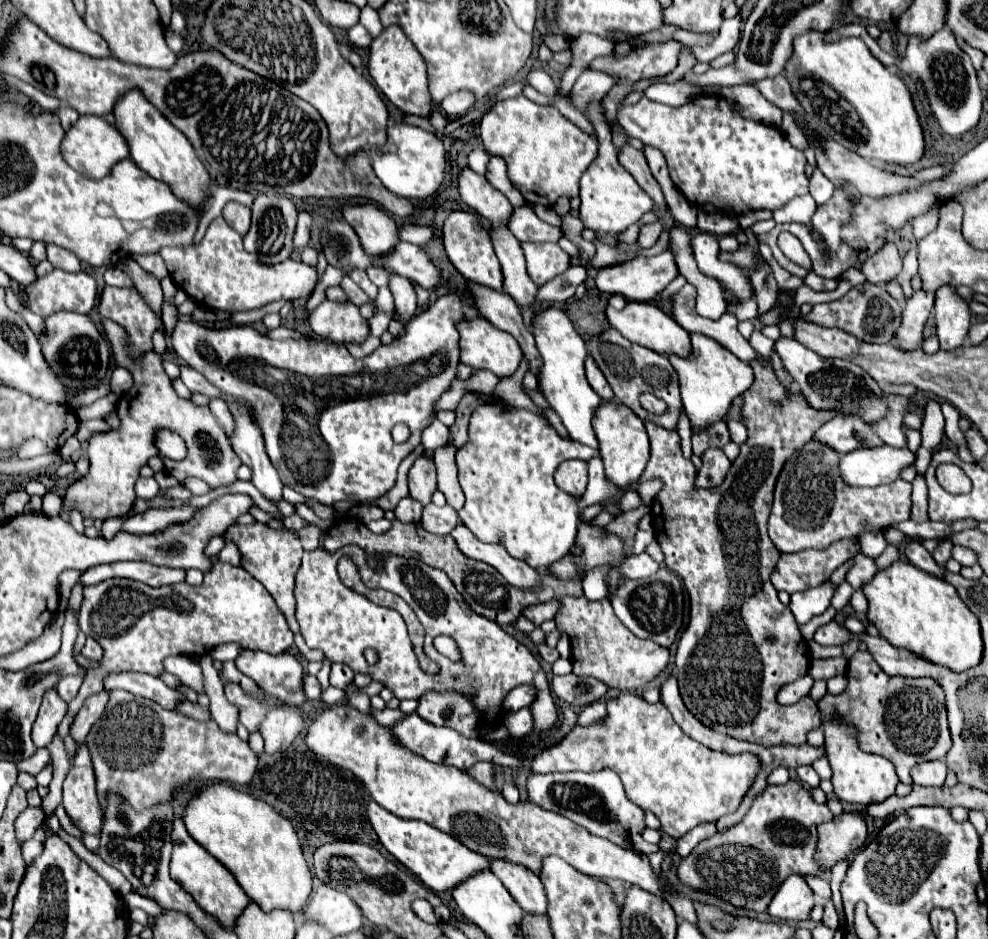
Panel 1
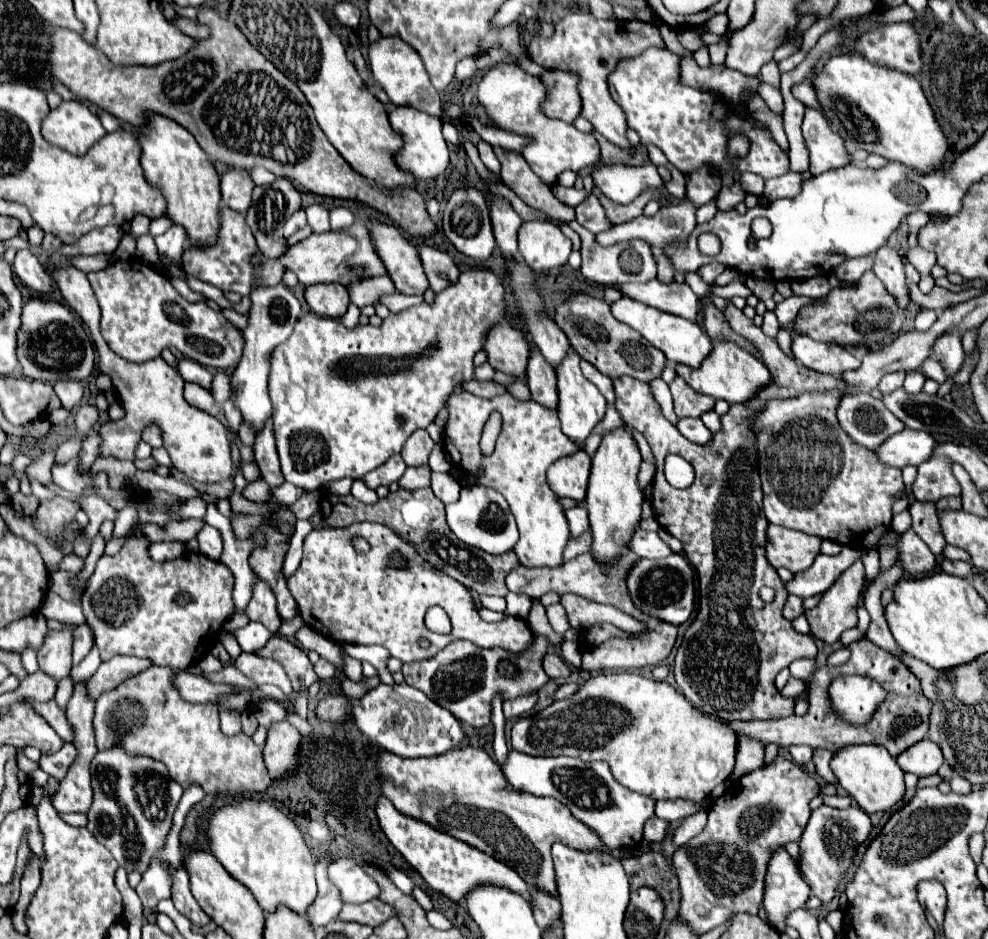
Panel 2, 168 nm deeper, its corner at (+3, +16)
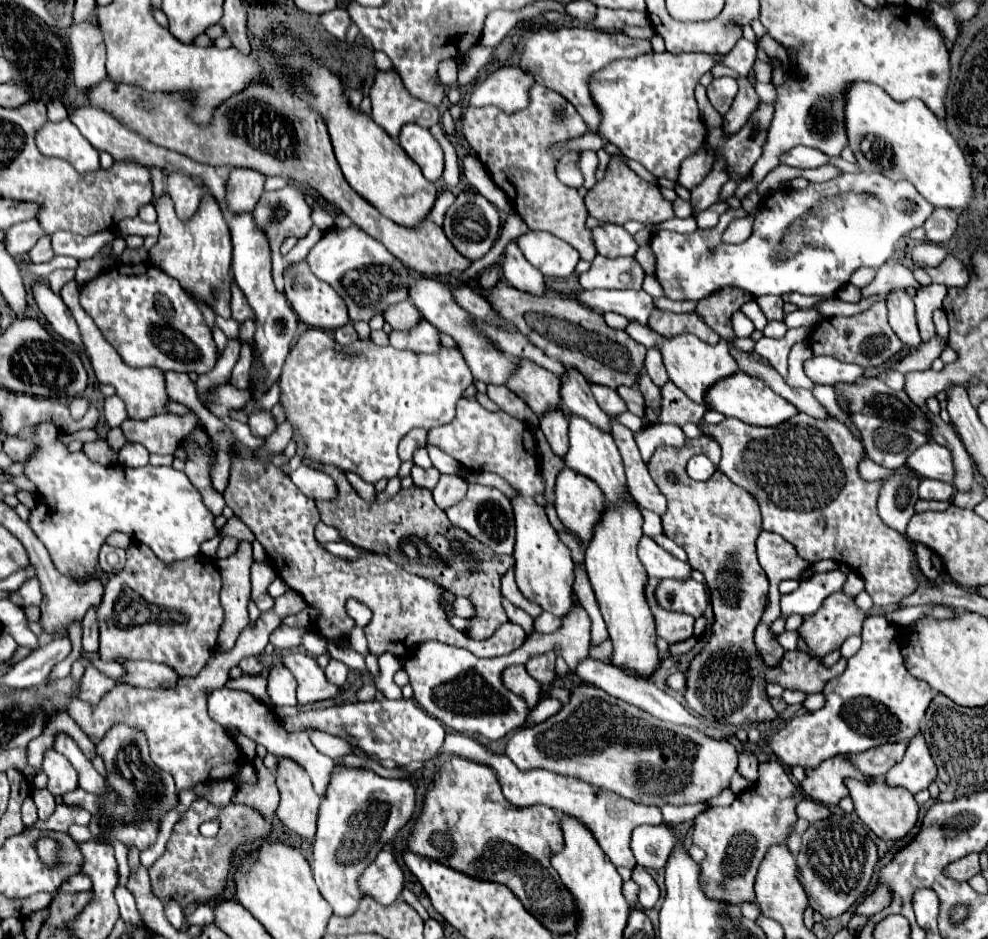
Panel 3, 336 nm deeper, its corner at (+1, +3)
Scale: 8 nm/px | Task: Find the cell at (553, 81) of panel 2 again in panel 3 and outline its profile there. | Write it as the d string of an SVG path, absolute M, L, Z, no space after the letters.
M534 83L530 89L530 99L528 109L514 115L506 115L492 105L480 109L468 107L462 117L462 133L470 149L490 173L492 181L508 195L530 229L556 235L578 249L580 259L592 261L596 257L596 247L590 239L590 229L586 227L588 211L584 207L584 199L576 189L570 189L558 181L554 173L556 159L550 155L552 143L584 135L586 125L572 103L560 97L560 93L544 89L544 85Z

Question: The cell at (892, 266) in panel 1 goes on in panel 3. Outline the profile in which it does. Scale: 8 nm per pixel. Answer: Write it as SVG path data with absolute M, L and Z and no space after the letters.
M892 289L888 295L884 295L884 301L888 307L888 321L894 333L908 347L912 349L918 347L922 339L916 327L916 311L914 311L912 297L906 293L906 289Z

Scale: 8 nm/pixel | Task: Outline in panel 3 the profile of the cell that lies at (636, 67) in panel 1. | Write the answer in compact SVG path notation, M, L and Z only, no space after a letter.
M560 27L556 31L540 29L528 37L520 59L520 67L522 71L528 71L536 83L542 83L544 87L564 95L584 119L588 131L600 133L600 111L596 109L596 103L592 101L592 93L588 89L590 75L596 73L596 69L604 69L604 65L610 65L612 61L636 59L650 51L650 41L630 39L620 31L606 33L596 31L592 27Z

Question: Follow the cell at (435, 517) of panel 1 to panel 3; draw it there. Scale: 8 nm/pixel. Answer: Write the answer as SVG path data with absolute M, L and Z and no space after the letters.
M440 475L440 481L432 489L432 495L434 495L436 505L442 511L446 511L446 509L450 509L452 505L456 505L464 499L466 489L468 489L468 485L462 477L458 477L458 475Z

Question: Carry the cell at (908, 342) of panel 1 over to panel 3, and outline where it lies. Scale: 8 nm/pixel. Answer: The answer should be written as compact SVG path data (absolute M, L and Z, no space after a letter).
M920 243L918 247L914 247L912 251L912 261L916 269L928 269L928 267L936 267L940 265L940 261L946 257L946 249L934 243Z

